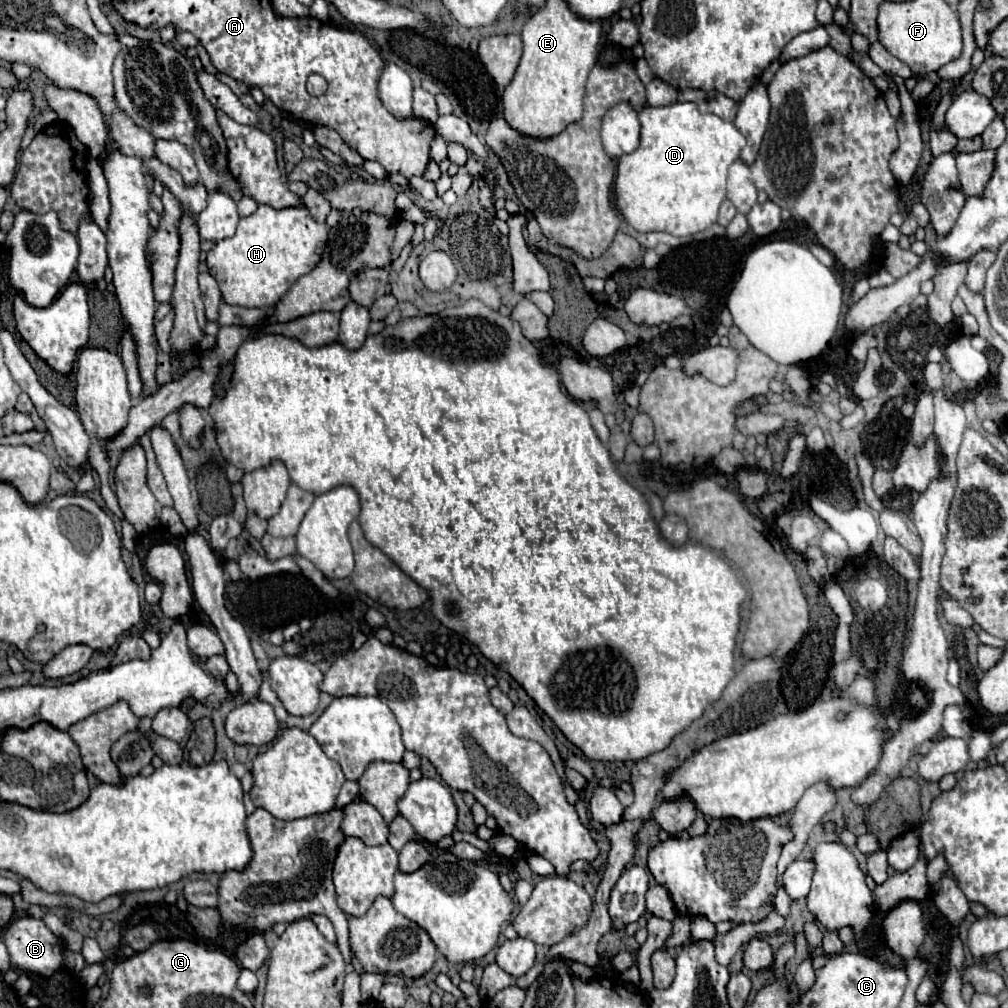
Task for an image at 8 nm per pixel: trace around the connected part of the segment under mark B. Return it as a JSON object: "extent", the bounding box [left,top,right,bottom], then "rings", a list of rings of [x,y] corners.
{"extent":[2,917,62,977],"rings":[[[20,917],[4,929],[2,939],[12,965],[22,971],[50,977],[62,967],[62,943],[42,919]]]}

